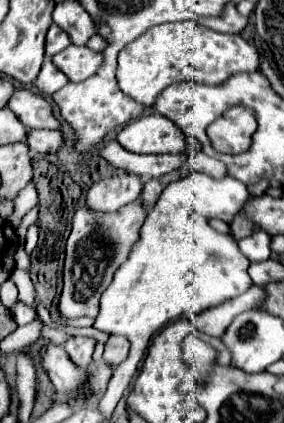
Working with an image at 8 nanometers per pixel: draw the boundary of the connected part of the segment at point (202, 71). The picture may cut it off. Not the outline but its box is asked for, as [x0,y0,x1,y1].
[116,21,258,107]

